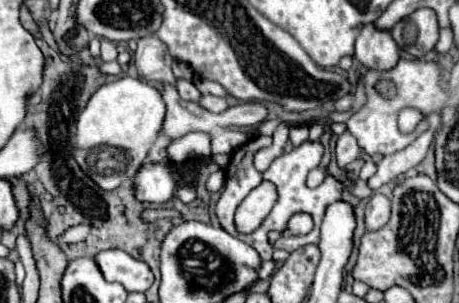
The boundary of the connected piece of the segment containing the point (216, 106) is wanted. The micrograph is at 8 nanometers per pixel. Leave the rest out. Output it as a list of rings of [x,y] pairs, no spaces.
[[[210,94],[200,96],[198,104],[200,104],[202,108],[210,110],[210,112],[224,112],[224,110],[228,108],[228,104],[226,104],[226,100],[224,100],[224,98],[216,98],[216,96],[210,96]]]

